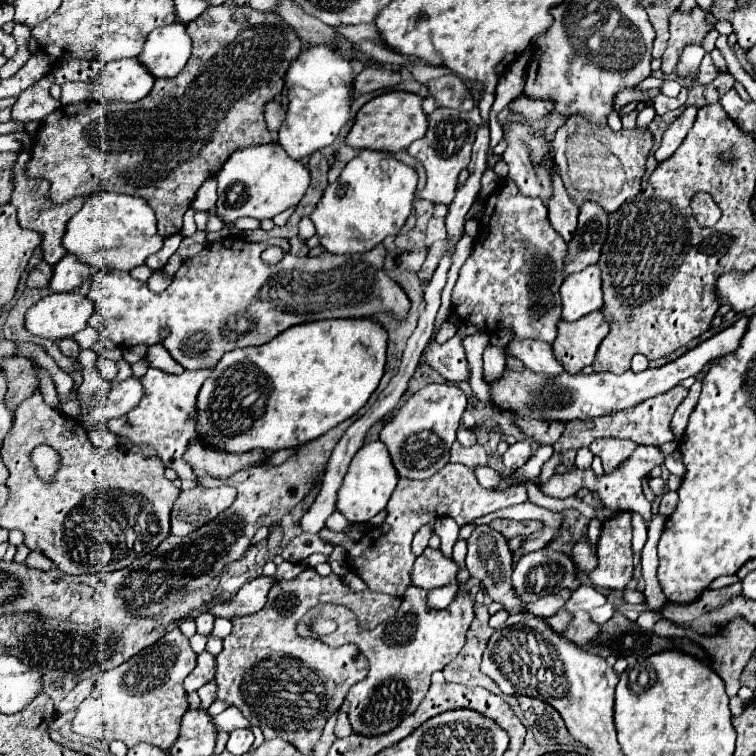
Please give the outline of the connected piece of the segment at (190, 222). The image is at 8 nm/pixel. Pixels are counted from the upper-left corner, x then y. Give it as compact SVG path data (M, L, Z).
M188 208L188 212L184 214L184 226L180 230L182 236L192 236L196 232L196 222L194 222L194 210Z

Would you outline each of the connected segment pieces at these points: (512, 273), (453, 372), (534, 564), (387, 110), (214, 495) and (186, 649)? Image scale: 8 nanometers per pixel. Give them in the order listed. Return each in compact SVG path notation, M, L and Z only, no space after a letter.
M504 182L486 200L486 214L480 220L480 234L474 242L474 250L460 268L458 282L452 292L452 310L462 322L474 324L482 332L496 332L500 328L514 330L514 338L534 338L542 342L554 342L560 320L560 284L564 280L564 252L566 242L548 222L546 204L540 198L526 198L520 194L514 182Z
M456 334L444 344L430 340L430 344L424 350L424 362L450 382L468 380L470 376L466 354L462 348L462 334Z
M544 548L520 556L512 572L512 584L524 602L536 602L542 596L564 588L574 590L580 586L580 580L576 578L576 568L570 556Z
M386 92L372 98L358 110L354 126L346 136L346 144L358 150L378 150L392 154L408 148L414 140L424 136L426 130L428 130L428 122L422 110L420 96L410 92Z
M196 486L192 490L182 490L172 504L170 532L176 536L186 536L194 532L196 528L214 520L226 508L230 508L232 500L236 500L236 490L232 486Z
M174 628L164 638L160 638L156 644L144 648L140 654L126 660L122 666L104 670L96 678L92 694L76 708L76 716L72 720L72 732L78 736L88 736L88 738L106 742L106 744L110 744L114 740L122 740L128 748L142 744L142 742L158 746L162 750L172 748L172 744L176 742L178 732L180 732L180 720L182 720L184 712L188 710L186 690L184 690L182 682L194 670L194 666L196 666L196 654L192 652L188 638L178 628Z

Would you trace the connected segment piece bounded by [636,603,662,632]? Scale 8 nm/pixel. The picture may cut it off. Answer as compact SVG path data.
M647 603L644 604L644 609L641 611L640 616L638 616L638 620L636 620L636 624L640 626L640 628L644 628L644 630L648 630L648 632L652 632L652 628L654 628L654 624L662 618L662 612L652 612L652 608L648 606Z

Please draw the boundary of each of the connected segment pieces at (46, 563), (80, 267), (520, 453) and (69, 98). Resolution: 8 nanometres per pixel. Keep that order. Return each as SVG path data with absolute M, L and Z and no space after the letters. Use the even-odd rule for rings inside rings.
M30 552L26 558L26 566L36 568L36 570L50 570L52 562L42 552Z
M66 254L56 266L54 266L54 274L52 280L48 284L48 288L52 292L72 292L76 290L88 276L92 276L92 266L82 264L78 260L74 260L70 254Z
M526 440L512 444L512 446L506 450L506 454L502 456L504 466L506 466L508 470L516 470L516 468L524 466L524 464L528 462L528 458L530 458L530 444L528 444Z
M66 82L62 84L62 104L78 104L86 100L90 86L86 82Z

